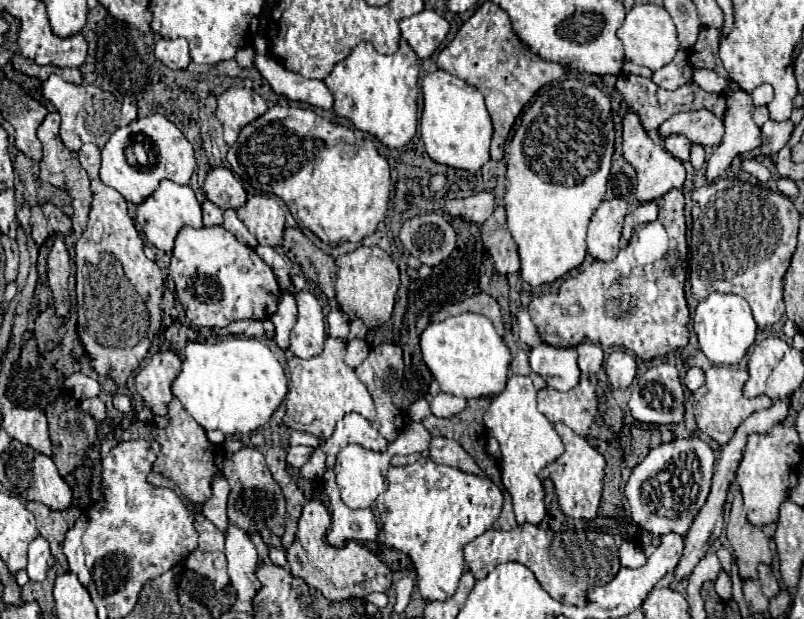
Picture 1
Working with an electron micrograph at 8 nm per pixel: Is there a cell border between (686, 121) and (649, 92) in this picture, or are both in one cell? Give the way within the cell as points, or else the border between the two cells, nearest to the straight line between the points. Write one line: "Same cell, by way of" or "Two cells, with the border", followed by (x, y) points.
Two cells, with the border (658, 130), (665, 120), (681, 112), (694, 112), (695, 110), (705, 109), (710, 110), (715, 116), (723, 120)

